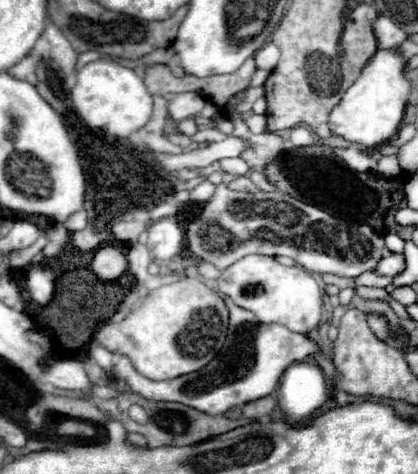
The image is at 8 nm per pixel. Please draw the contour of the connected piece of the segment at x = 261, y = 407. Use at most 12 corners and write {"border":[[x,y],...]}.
{"border":[[275,396],[245,404],[243,418],[261,420],[275,408]]}

